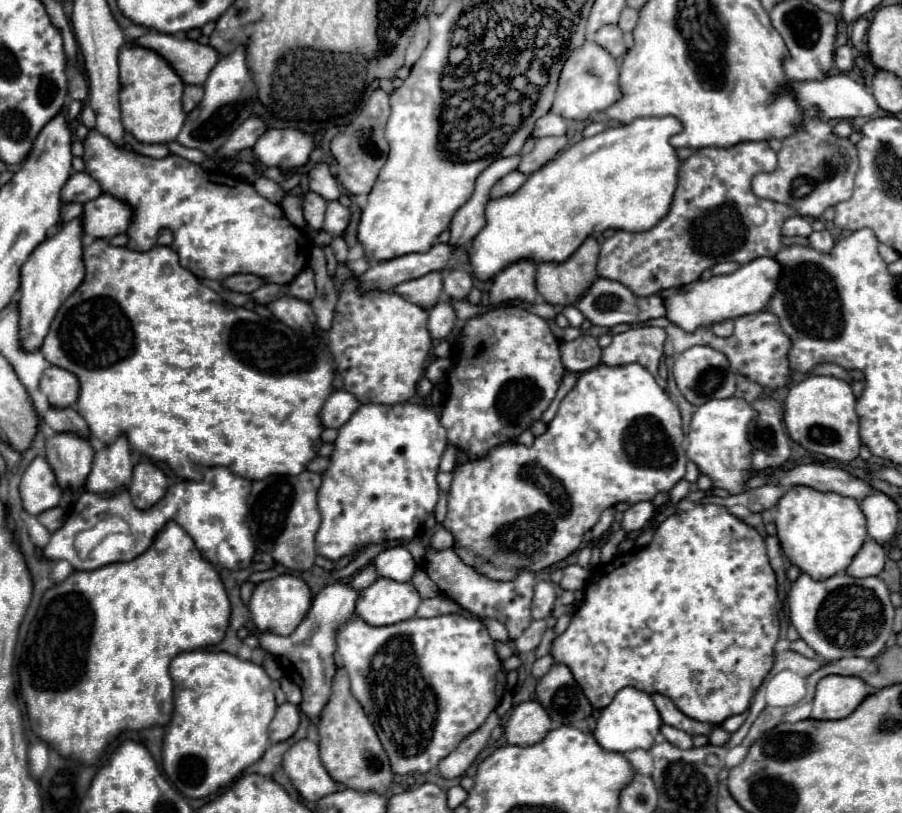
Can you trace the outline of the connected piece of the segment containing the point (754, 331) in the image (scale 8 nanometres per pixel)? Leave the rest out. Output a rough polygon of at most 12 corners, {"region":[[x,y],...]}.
{"region":[[777,315],[735,319],[729,339],[703,327],[705,345],[765,389],[791,383],[791,341]]}

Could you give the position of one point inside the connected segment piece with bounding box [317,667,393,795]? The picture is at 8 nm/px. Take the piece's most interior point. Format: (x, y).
(351, 751)

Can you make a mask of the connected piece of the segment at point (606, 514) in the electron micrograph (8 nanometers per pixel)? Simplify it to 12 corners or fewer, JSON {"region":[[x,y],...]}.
{"region":[[605,509],[591,529],[595,537],[611,527],[615,509]]}

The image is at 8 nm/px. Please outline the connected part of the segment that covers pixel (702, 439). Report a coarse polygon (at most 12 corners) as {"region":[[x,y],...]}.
{"region":[[707,401],[689,425],[687,457],[715,487],[741,493],[753,407]]}

